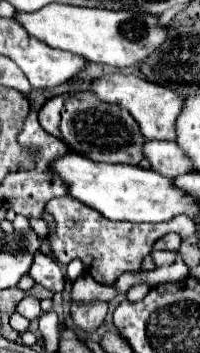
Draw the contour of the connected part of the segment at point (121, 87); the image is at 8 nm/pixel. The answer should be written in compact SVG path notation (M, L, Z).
M109 74L101 80L95 80L91 84L91 90L103 100L111 104L119 104L135 116L135 120L141 126L141 132L147 140L175 140L175 120L183 110L183 96L161 86L147 82L143 78L131 76L131 74Z

